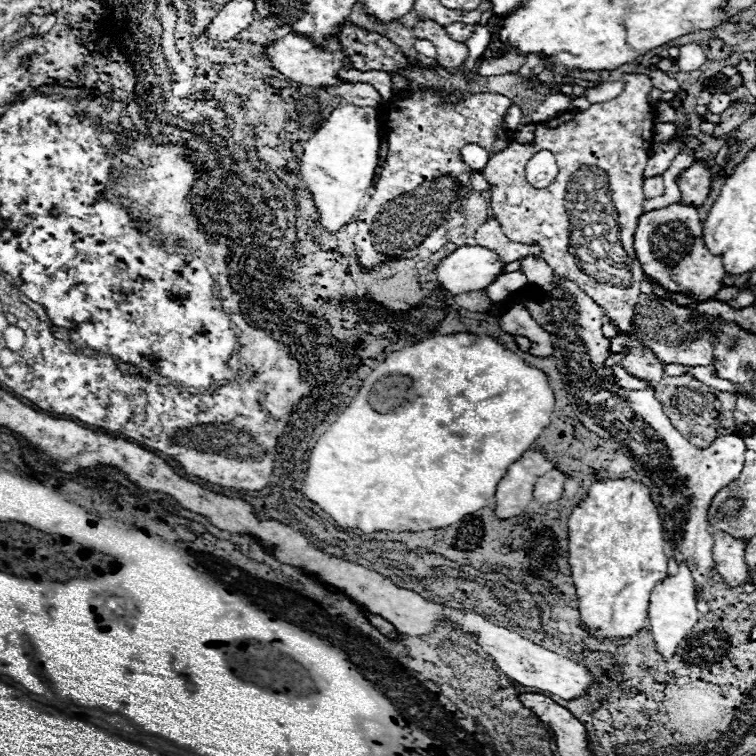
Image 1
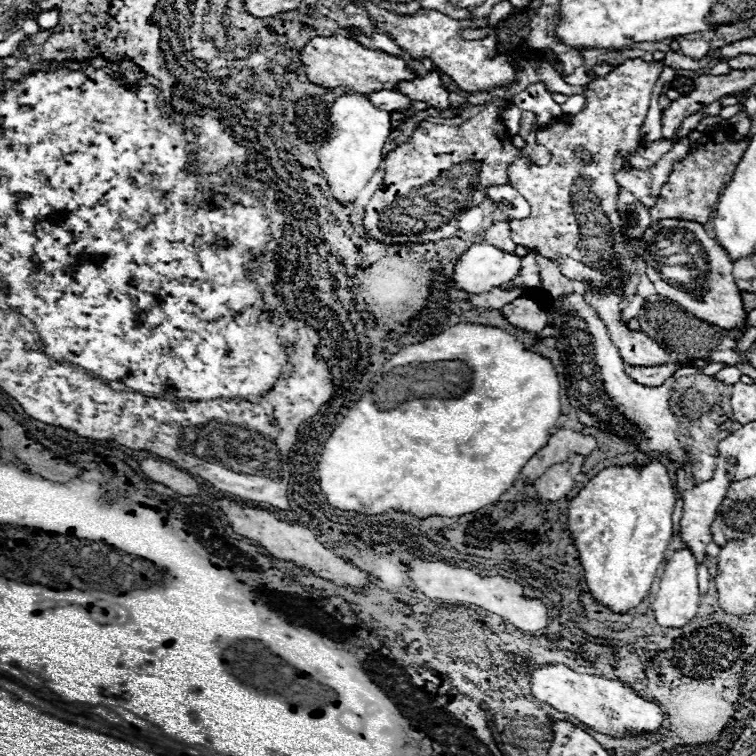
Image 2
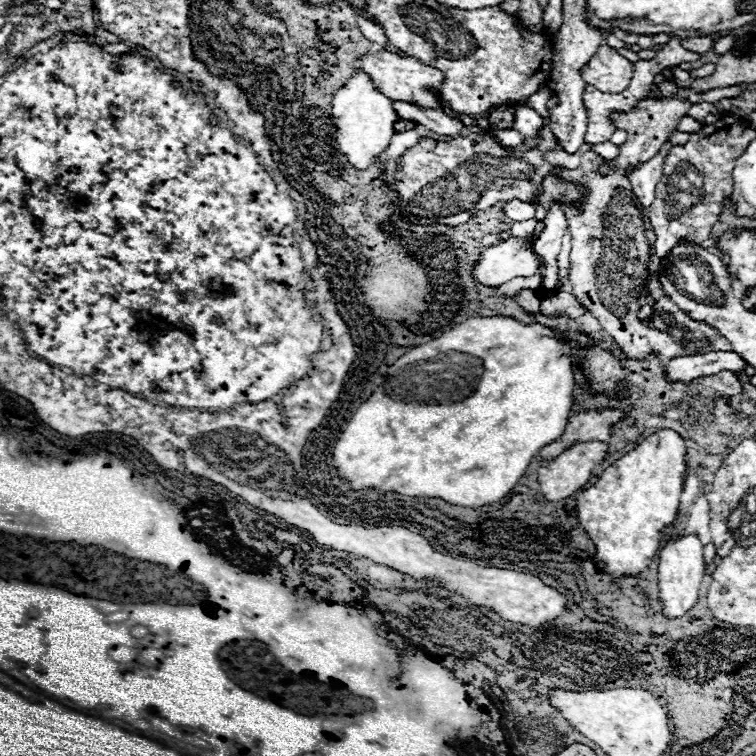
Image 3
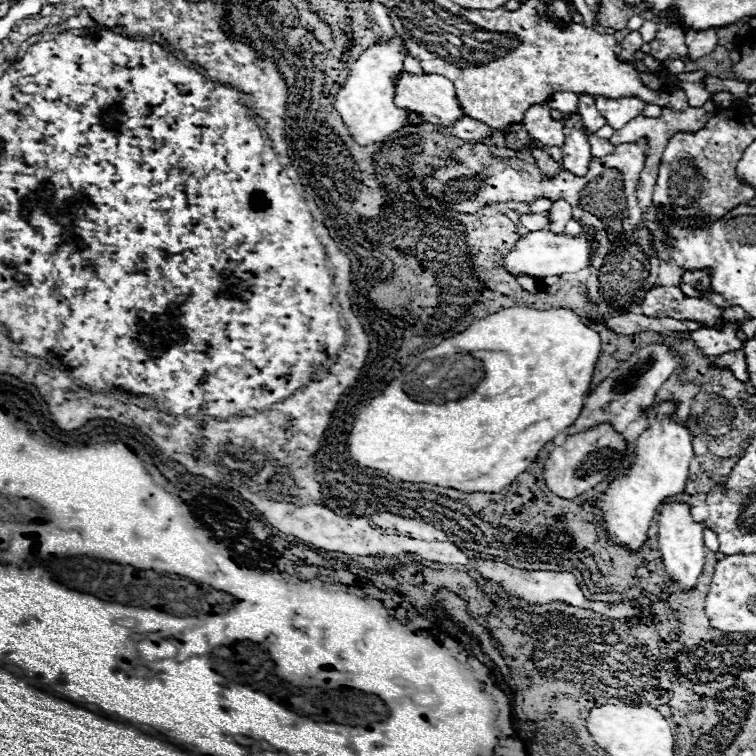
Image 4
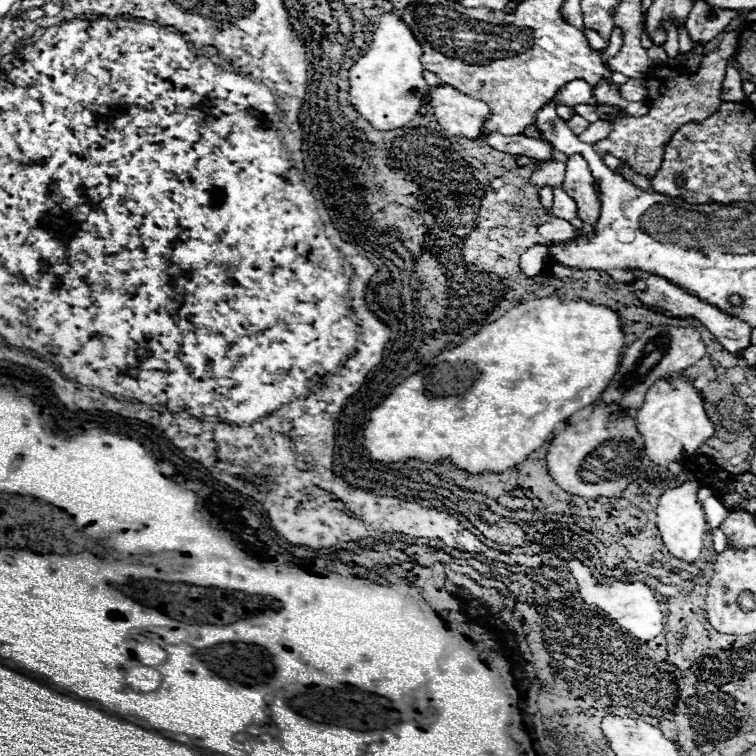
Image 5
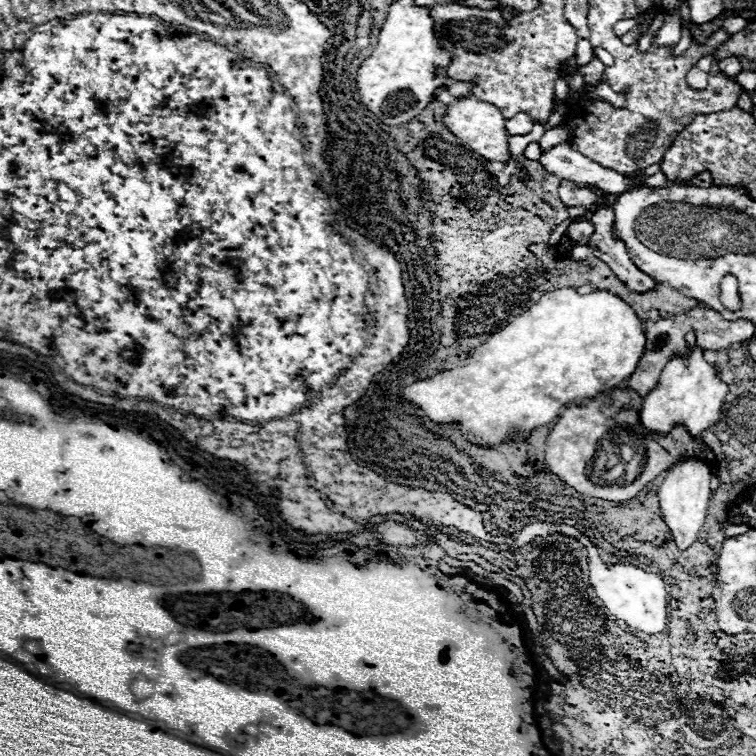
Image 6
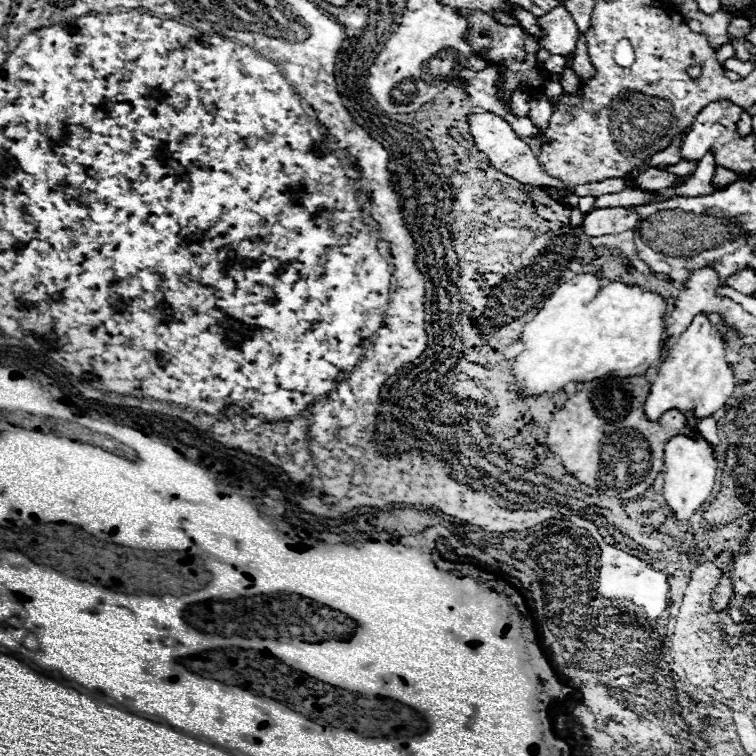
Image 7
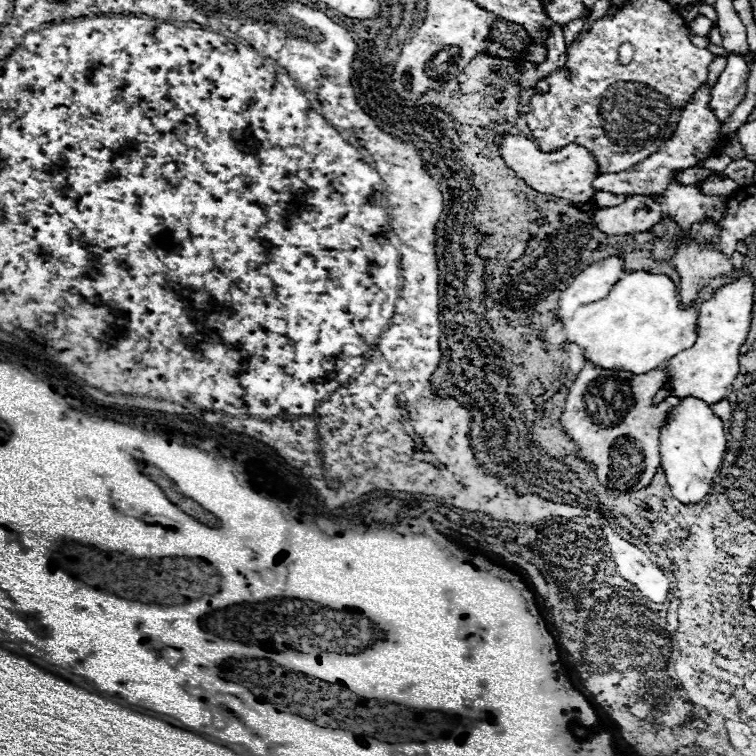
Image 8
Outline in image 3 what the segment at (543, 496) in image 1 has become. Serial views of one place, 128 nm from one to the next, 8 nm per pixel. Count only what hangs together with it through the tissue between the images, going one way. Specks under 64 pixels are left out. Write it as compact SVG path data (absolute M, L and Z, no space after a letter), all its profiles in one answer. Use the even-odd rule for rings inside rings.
M584 442L560 454L552 464L538 470L540 492L544 498L558 502L580 490L592 476L592 470L602 464L608 444Z

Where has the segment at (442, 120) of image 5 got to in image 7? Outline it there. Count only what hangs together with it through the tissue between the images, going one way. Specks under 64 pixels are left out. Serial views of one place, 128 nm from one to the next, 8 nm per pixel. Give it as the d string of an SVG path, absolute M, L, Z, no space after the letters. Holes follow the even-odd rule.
M484 110L482 114L470 114L470 116L468 116L468 124L470 124L470 134L472 134L474 144L478 146L480 152L484 152L484 154L488 156L488 160L492 162L492 166L498 168L500 172L504 172L504 174L516 178L516 180L522 182L522 184L532 184L534 188L540 188L540 186L562 188L562 186L564 186L564 182L560 182L560 180L556 180L556 178L550 178L550 176L542 170L542 166L538 164L538 160L534 158L534 154L530 152L530 148L512 132L510 124L508 124L504 118L500 118L500 116L496 116L496 114Z

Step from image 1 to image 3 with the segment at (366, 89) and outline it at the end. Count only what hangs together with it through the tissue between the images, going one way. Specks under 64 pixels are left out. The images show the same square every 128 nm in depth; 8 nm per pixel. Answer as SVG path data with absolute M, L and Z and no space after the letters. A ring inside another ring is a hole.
M394 100L394 110L396 114L400 114L402 120L422 124L440 136L456 136L462 130L462 124L456 118L446 116L442 110L416 106L414 102L402 102L402 100Z

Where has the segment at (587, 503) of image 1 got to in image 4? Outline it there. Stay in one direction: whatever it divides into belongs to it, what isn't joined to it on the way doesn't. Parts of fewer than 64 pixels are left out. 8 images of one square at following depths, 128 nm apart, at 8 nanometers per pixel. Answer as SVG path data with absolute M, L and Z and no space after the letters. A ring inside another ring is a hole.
M662 402L656 408L648 410L644 416L650 422L650 428L642 432L636 440L636 458L628 470L628 474L616 476L606 492L600 492L594 498L594 508L602 512L604 530L608 532L608 538L624 546L628 550L640 550L644 542L648 540L650 522L654 520L654 514L658 508L668 500L684 492L686 478L688 478L688 466L694 456L692 452L692 434L670 422L670 414L674 412L674 402Z

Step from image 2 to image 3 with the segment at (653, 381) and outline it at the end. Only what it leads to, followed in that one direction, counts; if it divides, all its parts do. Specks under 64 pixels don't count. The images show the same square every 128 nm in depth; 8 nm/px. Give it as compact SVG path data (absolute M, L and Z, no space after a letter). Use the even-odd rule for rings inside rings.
M706 352L694 356L676 356L668 360L664 376L668 382L690 382L700 376L718 374L722 370L740 374L741 383L749 383L745 372L745 362L736 352Z

